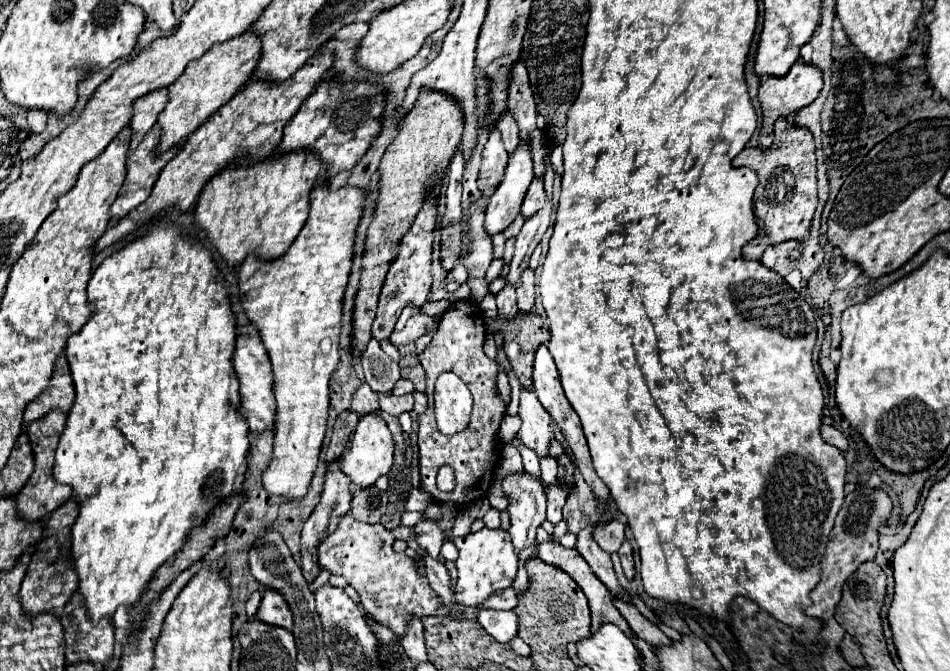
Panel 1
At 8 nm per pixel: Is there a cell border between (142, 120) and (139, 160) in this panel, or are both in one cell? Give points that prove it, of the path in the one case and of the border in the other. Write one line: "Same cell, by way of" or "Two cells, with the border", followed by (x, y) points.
Two cells, with the border (128, 155), (131, 155), (139, 147), (139, 144), (143, 141), (145, 134), (147, 134), (147, 132), (154, 125), (156, 125)

